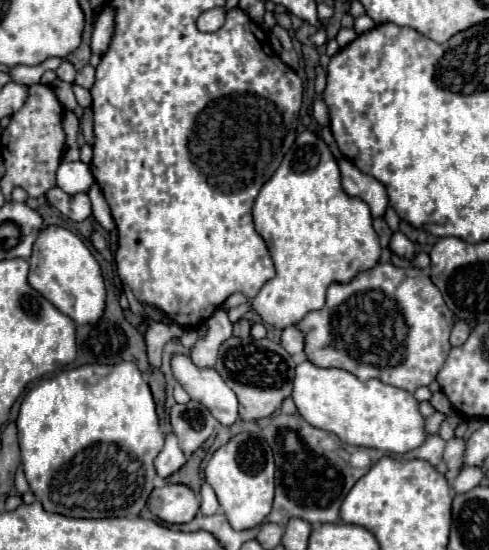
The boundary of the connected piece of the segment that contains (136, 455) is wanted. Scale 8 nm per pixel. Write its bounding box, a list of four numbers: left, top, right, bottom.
[16,363,164,519]

